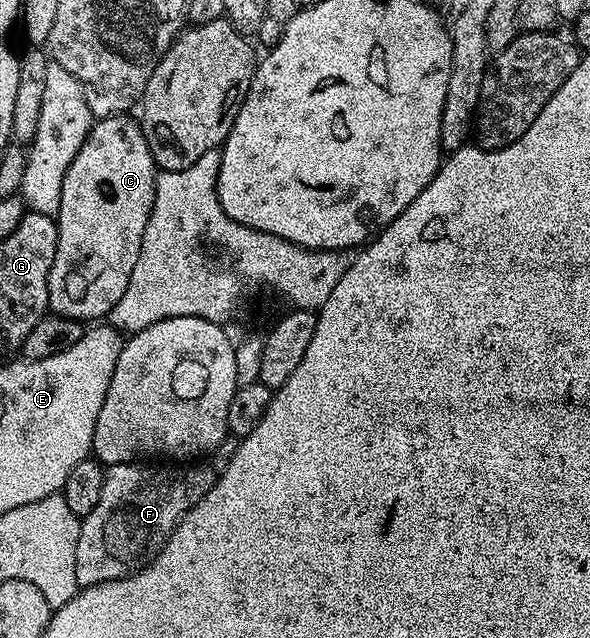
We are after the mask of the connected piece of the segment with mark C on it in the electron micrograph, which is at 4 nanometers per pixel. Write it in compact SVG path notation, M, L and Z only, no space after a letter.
M135 116L101 117L93 124L88 136L84 138L78 155L74 155L74 163L70 163L70 167L66 171L66 179L62 183L62 203L58 214L58 247L48 276L48 307L53 314L72 317L75 321L88 323L91 317L107 318L111 314L112 308L118 303L118 299L122 299L122 291L126 291L126 283L130 283L134 263L138 263L138 251L142 251L142 235L146 231L146 223L150 219L150 211L154 207L157 172L156 161L150 155L150 147L142 135L140 122Z

